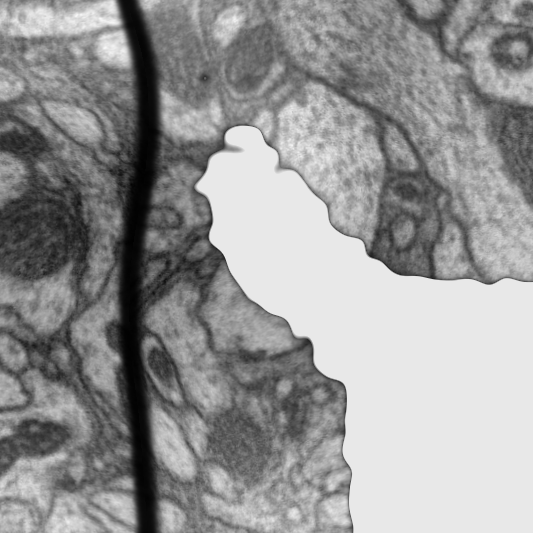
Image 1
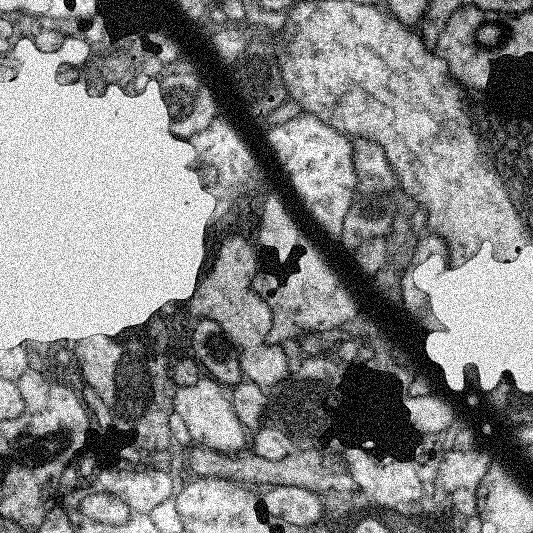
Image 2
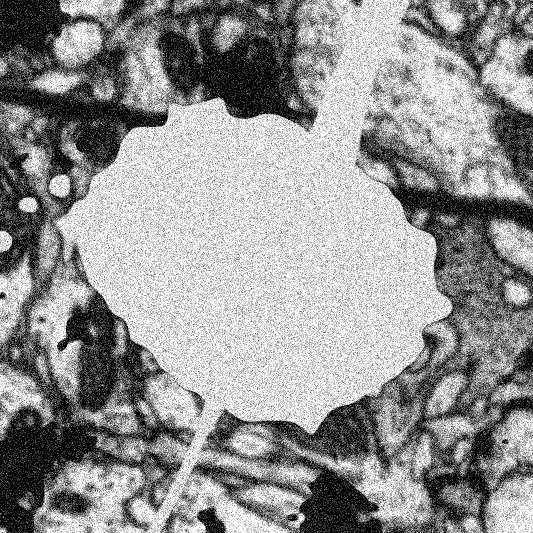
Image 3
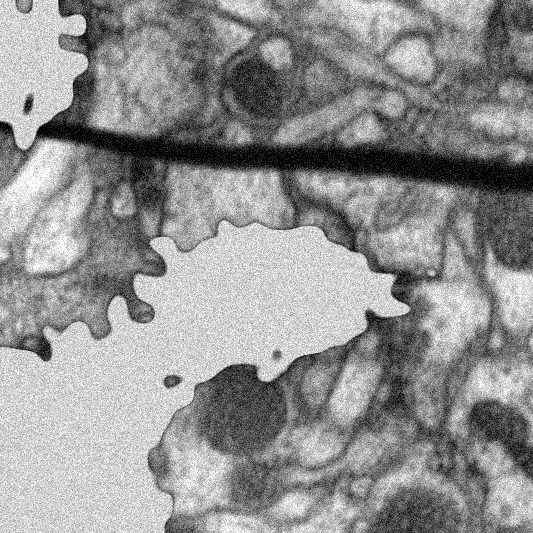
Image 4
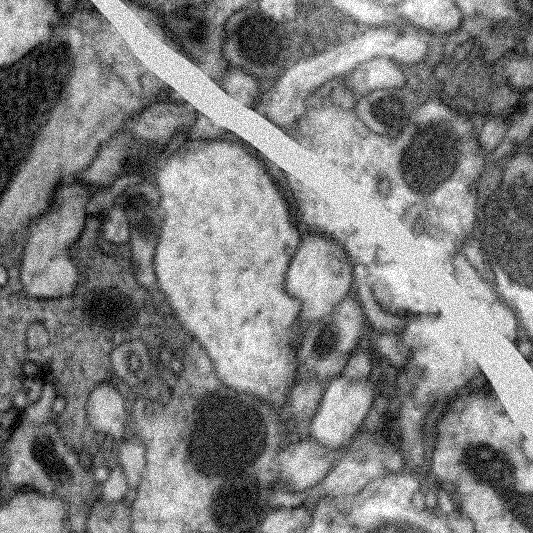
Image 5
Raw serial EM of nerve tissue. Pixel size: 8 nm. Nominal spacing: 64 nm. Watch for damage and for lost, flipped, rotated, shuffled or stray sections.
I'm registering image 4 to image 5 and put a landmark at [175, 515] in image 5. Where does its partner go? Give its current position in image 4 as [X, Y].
[188, 489]

